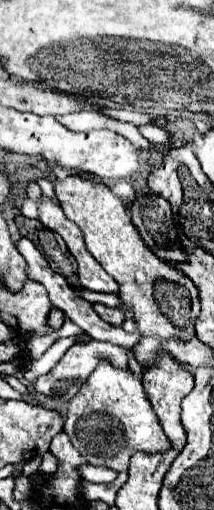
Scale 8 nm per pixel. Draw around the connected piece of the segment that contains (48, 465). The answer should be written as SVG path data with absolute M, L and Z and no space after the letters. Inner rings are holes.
M46 453L44 457L42 457L42 465L40 465L40 473L44 475L44 477L50 477L54 471L56 471L56 465L58 465L58 461L56 461L56 457L54 455L50 455L50 453Z

